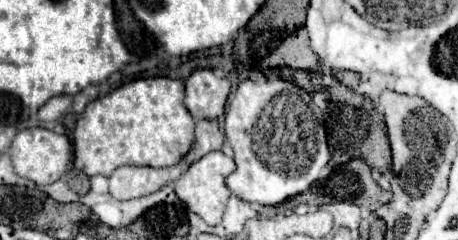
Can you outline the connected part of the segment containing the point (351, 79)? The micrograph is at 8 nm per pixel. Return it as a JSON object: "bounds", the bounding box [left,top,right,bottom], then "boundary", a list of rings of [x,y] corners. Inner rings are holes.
{"bounds":[336,71,360,89],"boundary":[[[336,71],[336,77],[350,89],[358,89],[360,85],[360,75],[358,73],[352,73],[352,71]],[[344,77],[344,79],[342,79]]]}

